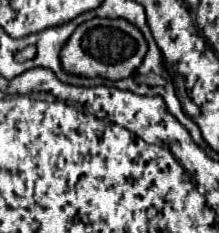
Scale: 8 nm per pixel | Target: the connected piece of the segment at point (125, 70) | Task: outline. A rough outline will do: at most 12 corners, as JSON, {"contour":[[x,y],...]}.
{"contour":[[125,19],[81,23],[59,53],[71,75],[129,77],[147,43]]}

